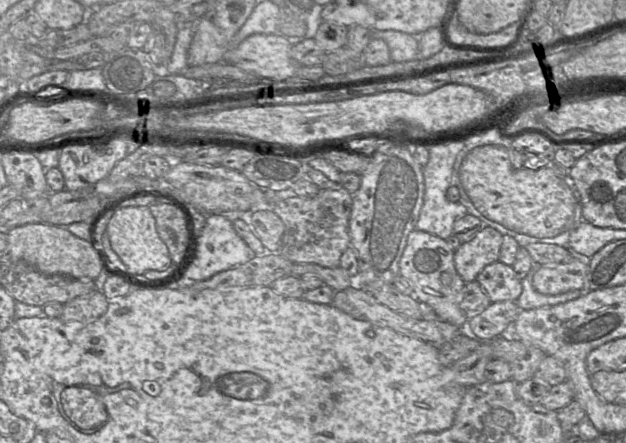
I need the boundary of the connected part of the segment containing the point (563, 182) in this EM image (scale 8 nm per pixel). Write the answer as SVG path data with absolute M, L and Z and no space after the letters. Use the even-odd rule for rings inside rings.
M484 145L470 151L460 166L460 181L470 200L487 219L509 230L536 238L553 238L574 230L582 219L581 205L570 188L570 170L567 177L558 176L552 168L538 170L514 168L507 148Z

